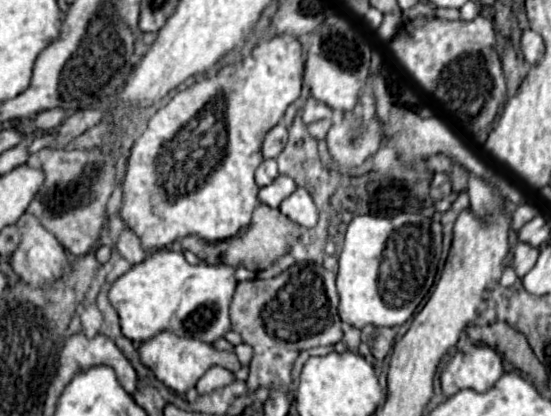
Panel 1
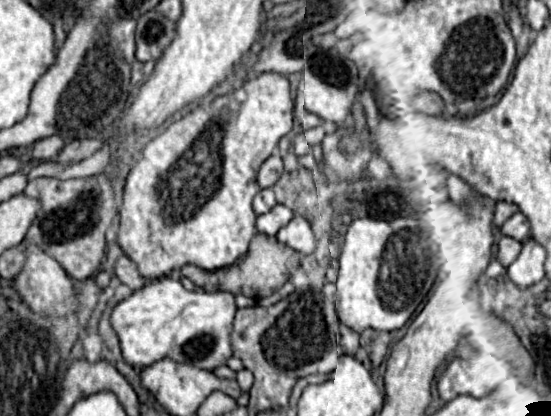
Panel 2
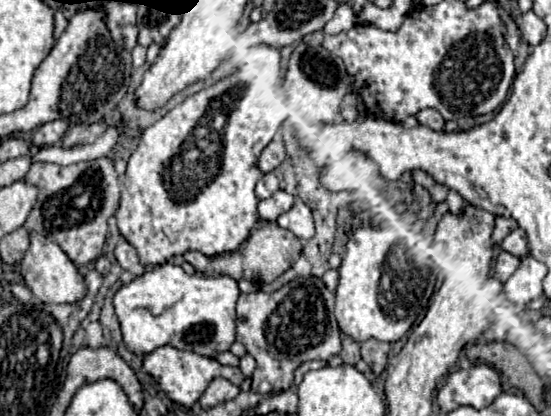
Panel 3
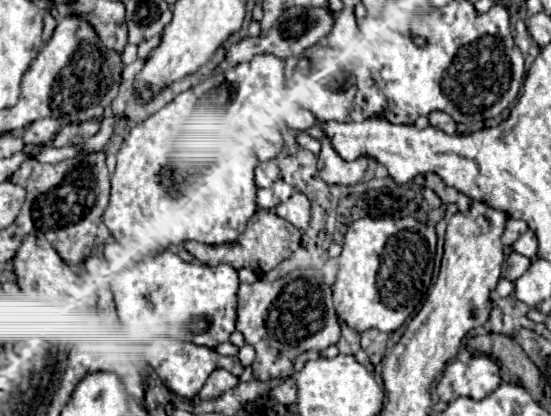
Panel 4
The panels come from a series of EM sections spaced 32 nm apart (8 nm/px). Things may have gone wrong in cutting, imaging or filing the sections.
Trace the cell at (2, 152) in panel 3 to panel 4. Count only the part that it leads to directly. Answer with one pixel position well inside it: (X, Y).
(5, 146)

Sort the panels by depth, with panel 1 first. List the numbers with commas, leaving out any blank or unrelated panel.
1, 2, 3, 4

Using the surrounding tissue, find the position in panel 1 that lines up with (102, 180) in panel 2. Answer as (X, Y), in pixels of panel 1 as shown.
(105, 151)

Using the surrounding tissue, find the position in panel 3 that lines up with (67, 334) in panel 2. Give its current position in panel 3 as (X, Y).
(68, 319)

